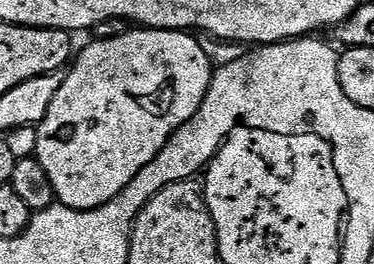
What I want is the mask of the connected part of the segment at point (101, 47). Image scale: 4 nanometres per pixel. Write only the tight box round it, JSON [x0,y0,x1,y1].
[35,29,215,211]

